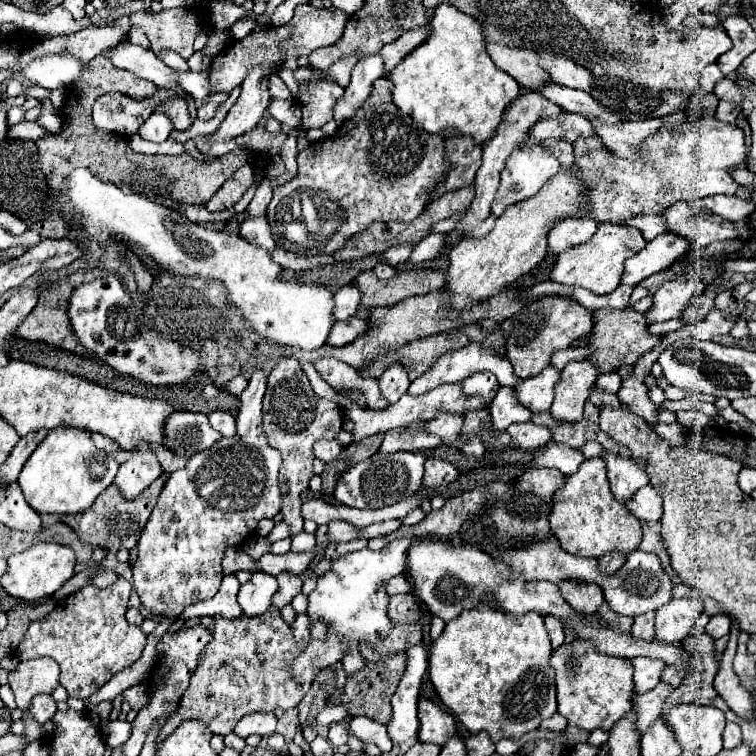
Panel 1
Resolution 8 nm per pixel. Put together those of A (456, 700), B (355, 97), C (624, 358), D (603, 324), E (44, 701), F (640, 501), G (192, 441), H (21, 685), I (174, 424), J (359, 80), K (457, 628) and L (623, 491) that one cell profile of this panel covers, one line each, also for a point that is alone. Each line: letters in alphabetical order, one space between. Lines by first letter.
A K
B J
C D
E
F
G I
H
L

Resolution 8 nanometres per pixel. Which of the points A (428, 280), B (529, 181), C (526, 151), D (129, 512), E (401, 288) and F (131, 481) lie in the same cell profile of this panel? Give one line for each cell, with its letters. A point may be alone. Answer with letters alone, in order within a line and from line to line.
A E
B C
D
F

